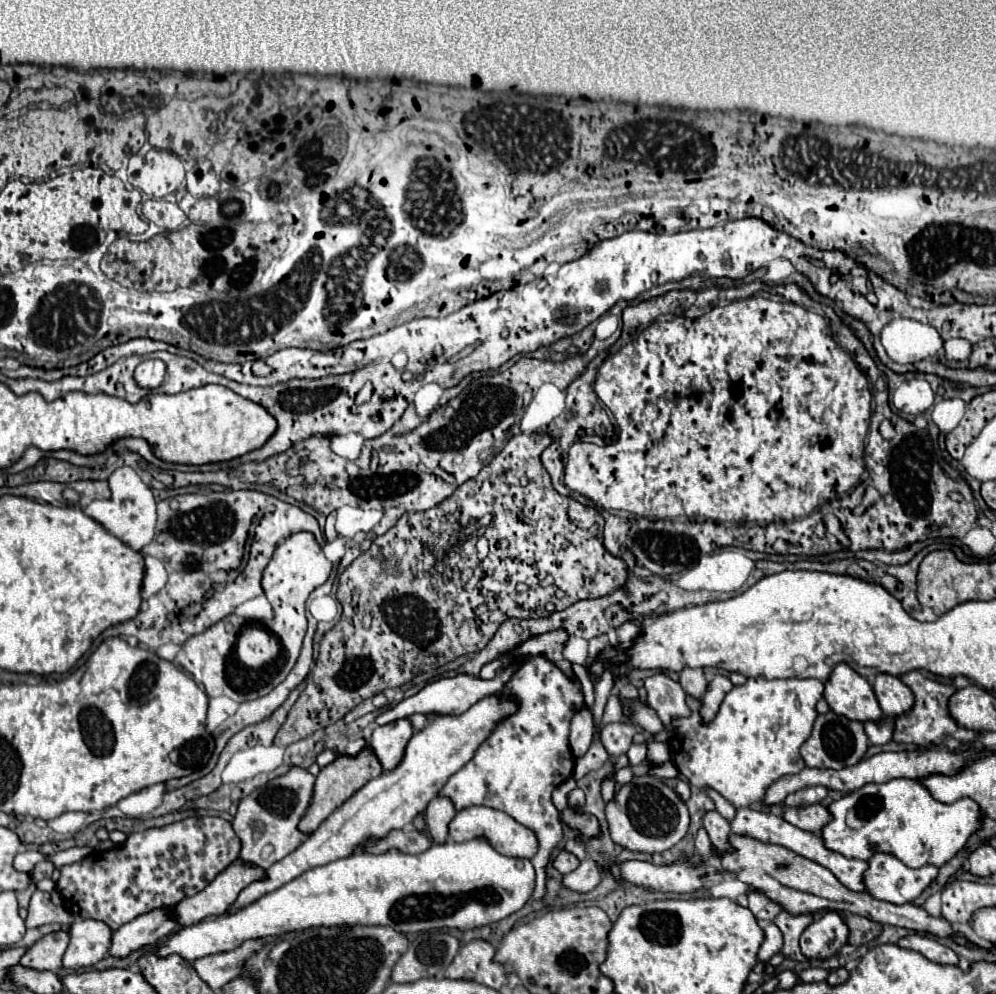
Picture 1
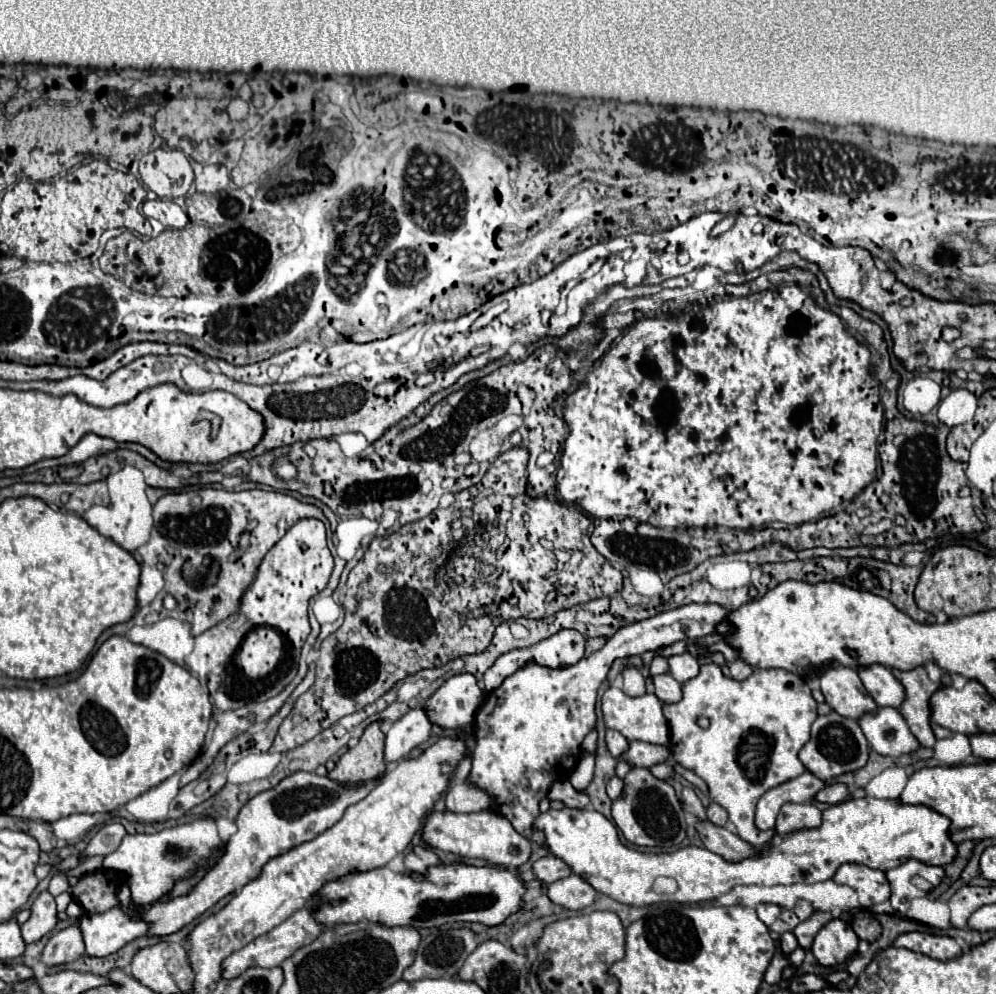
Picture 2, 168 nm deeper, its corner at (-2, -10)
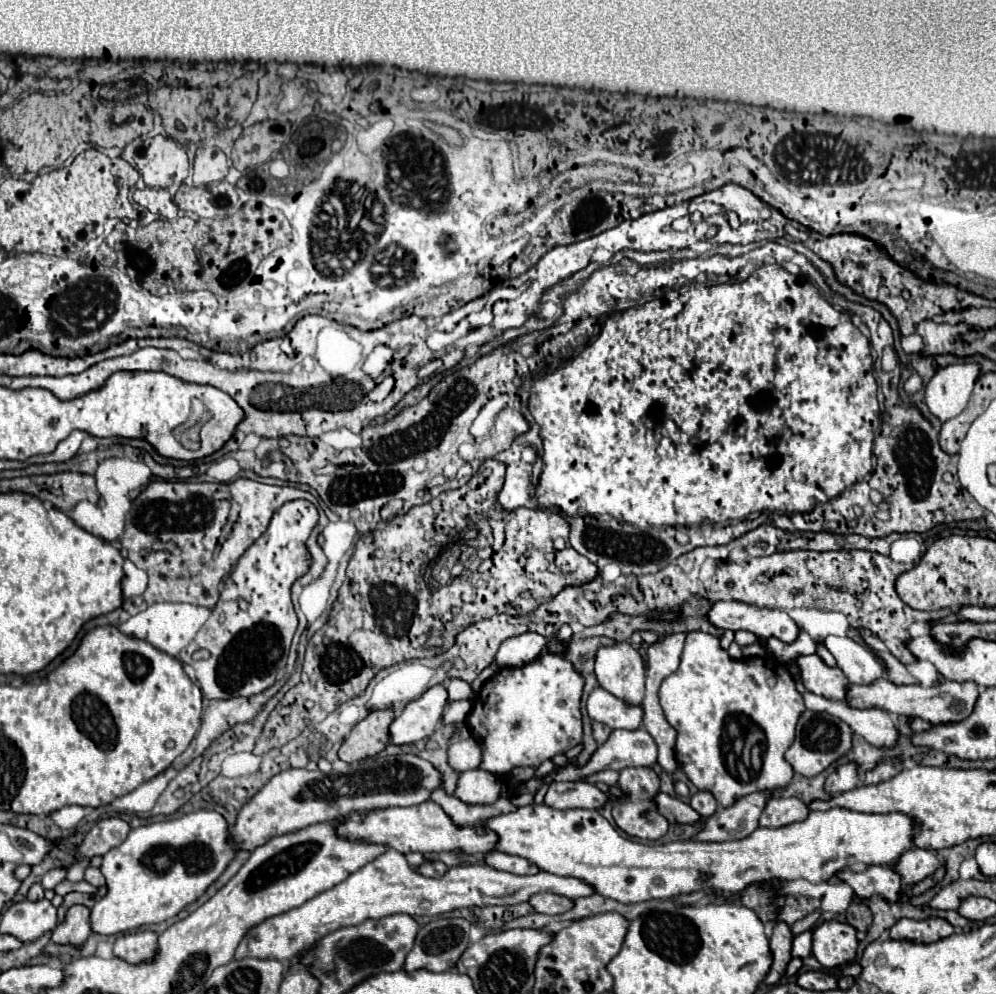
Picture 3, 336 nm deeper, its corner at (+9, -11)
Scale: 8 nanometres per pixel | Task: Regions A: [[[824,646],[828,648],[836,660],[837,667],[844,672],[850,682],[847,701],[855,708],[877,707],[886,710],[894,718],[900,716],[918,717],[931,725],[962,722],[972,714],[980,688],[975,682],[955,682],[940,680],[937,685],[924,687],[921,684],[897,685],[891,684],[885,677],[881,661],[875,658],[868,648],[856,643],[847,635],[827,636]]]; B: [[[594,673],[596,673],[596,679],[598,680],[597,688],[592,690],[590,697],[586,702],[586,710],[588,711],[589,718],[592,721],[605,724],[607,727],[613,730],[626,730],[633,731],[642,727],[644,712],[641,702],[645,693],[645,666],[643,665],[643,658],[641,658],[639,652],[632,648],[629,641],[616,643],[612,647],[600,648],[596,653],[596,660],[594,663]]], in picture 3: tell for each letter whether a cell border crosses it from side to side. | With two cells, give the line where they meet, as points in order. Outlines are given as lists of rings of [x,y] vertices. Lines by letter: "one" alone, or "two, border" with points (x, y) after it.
A: two, border (884, 677), (882, 676), (867, 685), (850, 684)
B: two, border (599, 686), (630, 704), (640, 705)

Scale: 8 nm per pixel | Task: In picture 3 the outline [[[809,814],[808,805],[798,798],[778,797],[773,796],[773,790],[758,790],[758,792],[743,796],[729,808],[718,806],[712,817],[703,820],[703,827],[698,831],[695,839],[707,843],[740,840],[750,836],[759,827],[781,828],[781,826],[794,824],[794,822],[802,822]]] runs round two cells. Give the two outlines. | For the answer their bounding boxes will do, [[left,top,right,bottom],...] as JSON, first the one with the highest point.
[[695,790,773,842],[759,796,808,828]]

